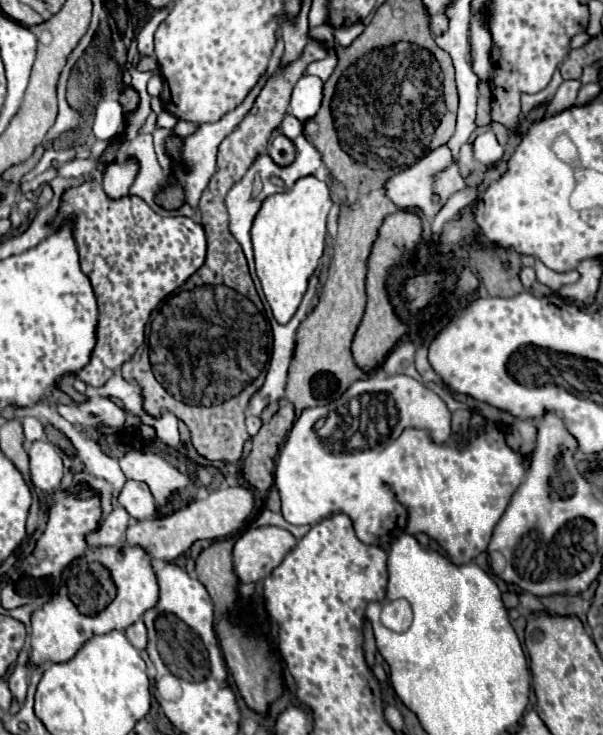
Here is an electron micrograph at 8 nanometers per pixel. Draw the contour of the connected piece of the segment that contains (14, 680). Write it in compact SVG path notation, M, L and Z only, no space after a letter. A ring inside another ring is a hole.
M22 663L22 665L16 665L16 669L14 669L14 673L10 675L10 679L8 679L8 687L10 687L10 691L12 691L12 695L14 695L14 699L22 705L24 703L24 697L26 697L26 687L28 687L28 665L26 663Z

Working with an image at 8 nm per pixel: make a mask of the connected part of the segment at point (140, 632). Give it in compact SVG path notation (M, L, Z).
M142 621L132 623L124 633L126 633L128 641L130 641L136 649L144 649L144 647L146 647L146 627L144 627Z

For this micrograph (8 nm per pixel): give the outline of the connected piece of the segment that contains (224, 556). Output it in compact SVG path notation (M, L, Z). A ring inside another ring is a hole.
M234 537L212 543L196 559L198 581L208 589L216 617L228 613L236 603L236 575L232 563Z

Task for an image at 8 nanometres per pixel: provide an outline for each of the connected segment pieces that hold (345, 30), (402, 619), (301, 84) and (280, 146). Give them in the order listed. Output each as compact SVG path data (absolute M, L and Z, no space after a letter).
M356 23L356 25L346 25L346 27L336 29L334 35L336 35L336 41L338 41L342 47L348 47L362 31L364 31L364 25L362 25L362 23Z
M400 599L400 601L392 603L392 607L382 607L380 621L384 627L388 627L396 633L408 631L408 625L412 623L412 609L410 609L408 601Z
M304 75L294 85L294 91L292 91L292 97L290 97L290 109L288 111L296 119L300 119L302 123L310 121L318 113L318 109L320 109L322 87L324 87L324 83L318 77Z
M280 133L270 145L270 157L280 165L290 165L294 161L294 157L296 157L294 143Z

